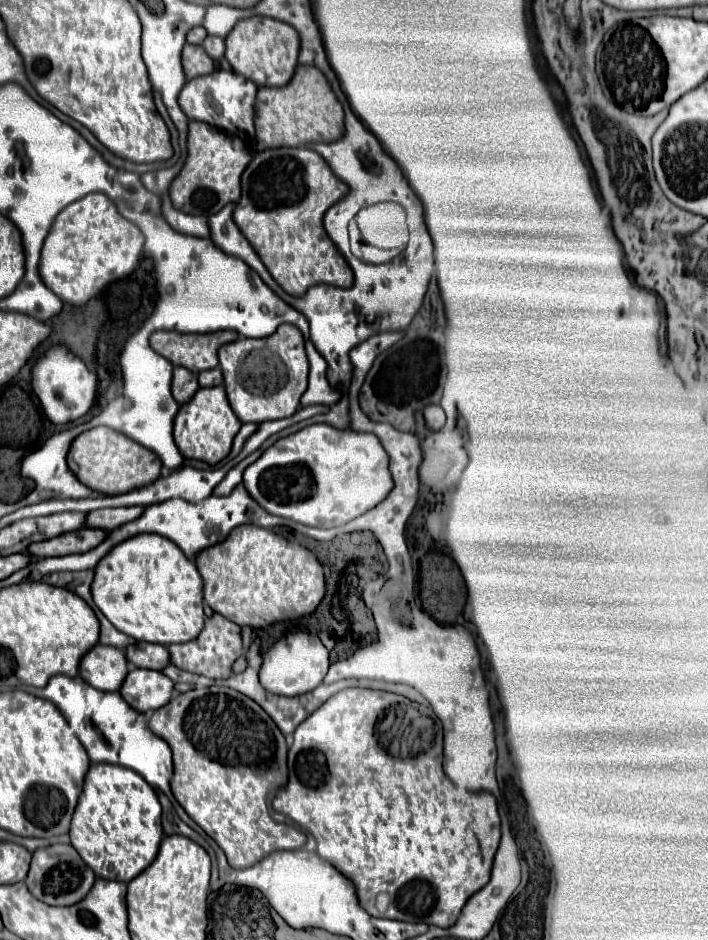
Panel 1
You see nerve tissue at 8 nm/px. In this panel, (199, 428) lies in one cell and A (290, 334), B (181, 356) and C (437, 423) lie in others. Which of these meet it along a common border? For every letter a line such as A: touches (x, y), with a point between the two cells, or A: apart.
A: touches (231, 406)
B: apart
C: apart

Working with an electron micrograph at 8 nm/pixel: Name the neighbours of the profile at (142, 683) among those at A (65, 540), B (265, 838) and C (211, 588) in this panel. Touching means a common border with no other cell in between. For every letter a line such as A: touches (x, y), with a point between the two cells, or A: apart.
A: apart
B: touches (160, 706)
C: apart

